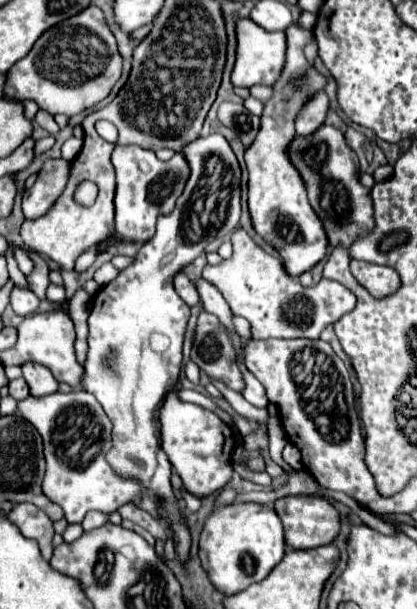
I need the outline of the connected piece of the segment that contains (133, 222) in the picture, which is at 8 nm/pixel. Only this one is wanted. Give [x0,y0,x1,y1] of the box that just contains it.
[75,146,189,272]

